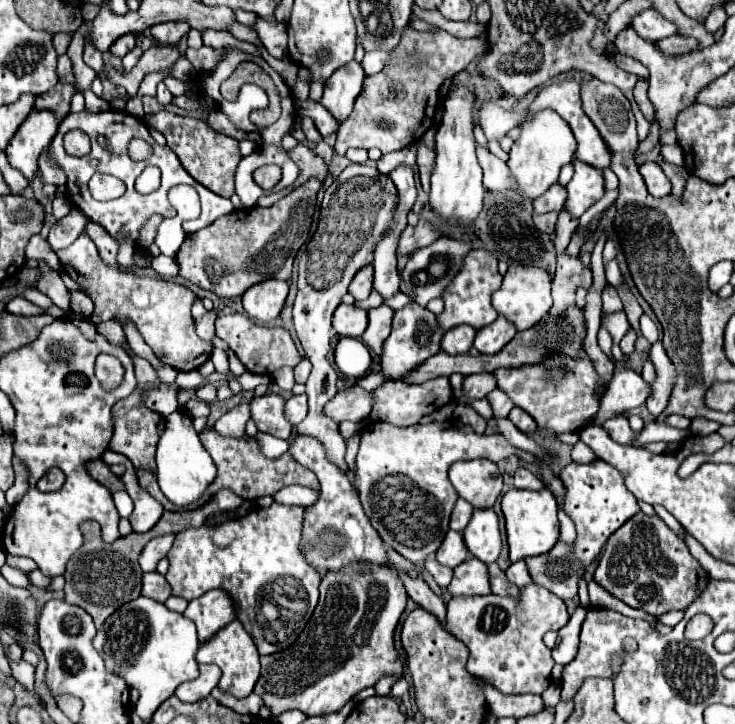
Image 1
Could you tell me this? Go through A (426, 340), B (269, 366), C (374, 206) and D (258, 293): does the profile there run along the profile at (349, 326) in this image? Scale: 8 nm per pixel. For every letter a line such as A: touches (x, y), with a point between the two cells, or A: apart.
A: apart
B: apart
C: touches (334, 311)
D: apart

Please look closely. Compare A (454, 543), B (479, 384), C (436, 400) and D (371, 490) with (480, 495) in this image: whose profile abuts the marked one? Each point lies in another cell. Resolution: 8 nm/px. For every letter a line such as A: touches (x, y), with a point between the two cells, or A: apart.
A: apart
B: apart
C: apart
D: touches (464, 460)

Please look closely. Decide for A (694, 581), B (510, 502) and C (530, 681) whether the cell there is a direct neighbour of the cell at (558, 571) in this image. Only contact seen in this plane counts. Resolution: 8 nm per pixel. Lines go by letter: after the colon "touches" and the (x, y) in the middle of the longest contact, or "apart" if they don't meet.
A: touches (616, 529)
B: touches (542, 553)
C: touches (548, 590)

